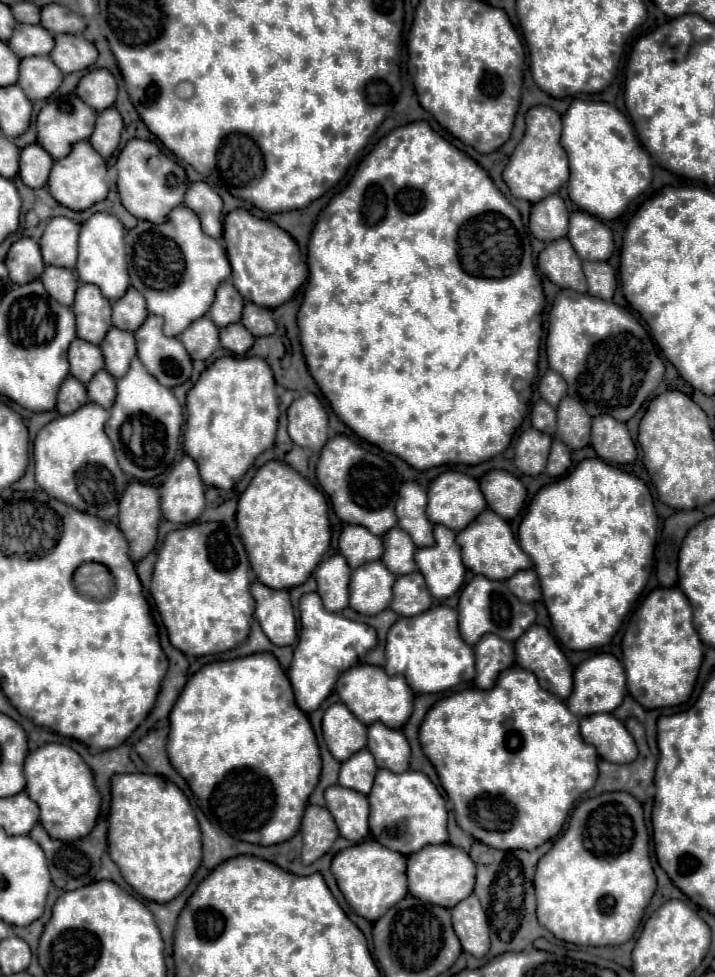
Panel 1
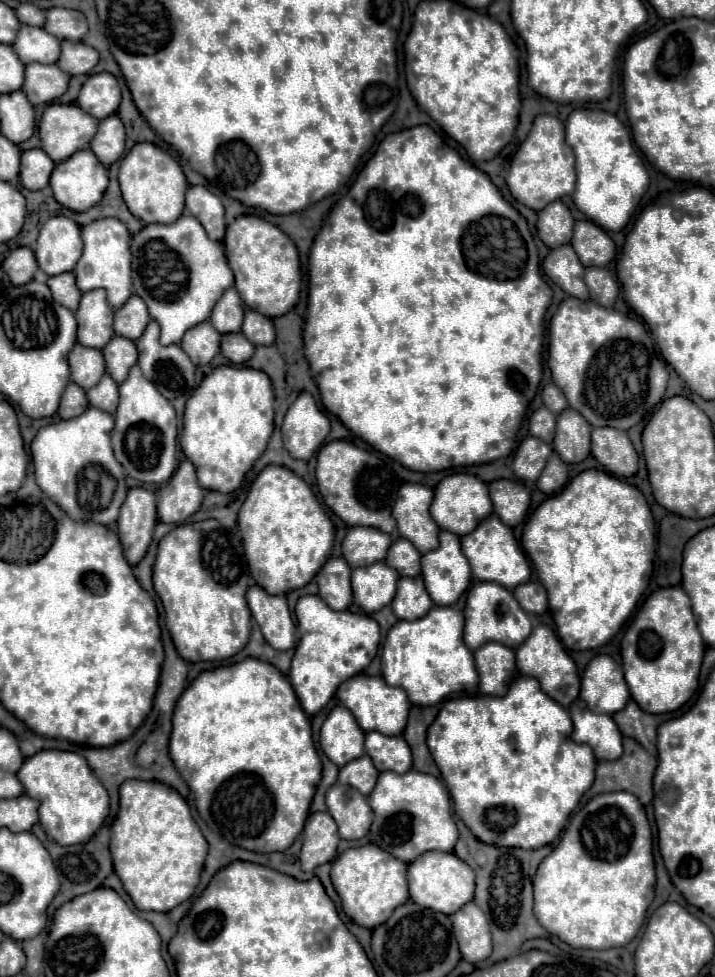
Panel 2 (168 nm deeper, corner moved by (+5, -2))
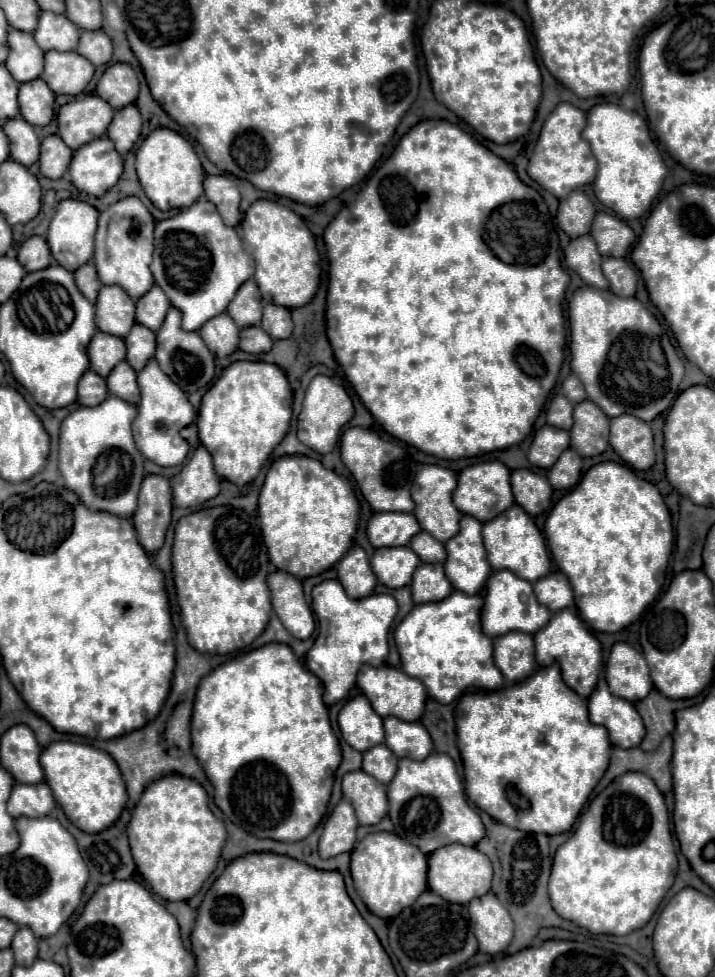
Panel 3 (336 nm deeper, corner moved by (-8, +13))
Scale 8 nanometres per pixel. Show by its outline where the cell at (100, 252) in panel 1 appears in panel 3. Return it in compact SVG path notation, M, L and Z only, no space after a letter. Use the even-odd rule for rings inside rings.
M126 197L100 213L94 265L104 285L120 285L132 299L142 297L152 285L152 251L154 251L154 219L138 197Z

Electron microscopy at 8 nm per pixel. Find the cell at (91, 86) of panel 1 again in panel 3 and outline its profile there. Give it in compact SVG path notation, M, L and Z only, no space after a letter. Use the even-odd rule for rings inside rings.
M128 63L110 65L98 79L96 95L104 97L114 109L130 105L138 97L138 77Z

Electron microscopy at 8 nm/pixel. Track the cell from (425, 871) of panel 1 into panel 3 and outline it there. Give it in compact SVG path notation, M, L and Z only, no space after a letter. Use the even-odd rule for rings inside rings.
M446 845L436 849L436 853L430 853L428 857L428 889L436 895L444 897L452 903L470 903L474 897L482 897L490 891L492 883L492 865L484 853L480 853L476 847L466 845Z

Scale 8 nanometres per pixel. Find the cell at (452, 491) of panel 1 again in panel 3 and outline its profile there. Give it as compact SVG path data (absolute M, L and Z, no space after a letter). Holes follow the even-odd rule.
M486 461L478 465L470 465L460 471L456 493L452 495L454 505L464 515L472 515L478 521L490 521L492 517L500 515L504 509L508 509L514 503L512 489L510 489L510 469L500 461Z

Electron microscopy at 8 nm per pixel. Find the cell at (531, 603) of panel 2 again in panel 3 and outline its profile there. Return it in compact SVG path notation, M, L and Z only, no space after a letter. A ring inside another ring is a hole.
M554 571L548 577L542 577L534 583L534 593L542 605L546 605L550 611L560 611L574 605L572 587L568 583L568 577L564 577L562 571Z

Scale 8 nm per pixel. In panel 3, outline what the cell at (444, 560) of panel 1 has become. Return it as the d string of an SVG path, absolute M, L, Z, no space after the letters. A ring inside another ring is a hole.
M464 515L460 519L458 535L444 543L444 549L448 553L444 563L448 581L452 581L454 589L468 595L476 595L490 575L490 565L480 533L482 523L470 515Z

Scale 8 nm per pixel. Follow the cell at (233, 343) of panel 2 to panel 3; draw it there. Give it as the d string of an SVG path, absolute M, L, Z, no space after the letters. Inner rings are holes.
M252 325L248 329L240 331L240 345L242 351L246 353L262 353L262 351L270 351L272 349L272 339L268 337L268 333L264 333L262 327Z

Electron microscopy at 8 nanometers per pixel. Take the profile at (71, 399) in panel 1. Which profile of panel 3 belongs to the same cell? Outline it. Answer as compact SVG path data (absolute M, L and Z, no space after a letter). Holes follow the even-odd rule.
M88 369L78 383L78 399L76 401L80 405L86 405L86 407L96 407L106 397L108 397L106 381L100 375L96 375L94 371Z

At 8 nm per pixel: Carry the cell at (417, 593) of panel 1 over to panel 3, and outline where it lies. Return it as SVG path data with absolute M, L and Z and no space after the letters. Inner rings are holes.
M422 563L412 579L412 599L414 603L442 601L452 593L452 585L444 575L442 563Z

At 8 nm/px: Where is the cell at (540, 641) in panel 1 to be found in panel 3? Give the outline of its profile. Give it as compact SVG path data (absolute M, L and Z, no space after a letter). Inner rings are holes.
M562 609L552 615L548 625L540 629L540 633L534 633L536 643L536 661L538 665L550 665L558 663L564 683L574 689L580 697L588 697L598 681L600 675L600 663L602 663L602 647L598 639L592 635L592 631L584 625L578 613L572 609Z

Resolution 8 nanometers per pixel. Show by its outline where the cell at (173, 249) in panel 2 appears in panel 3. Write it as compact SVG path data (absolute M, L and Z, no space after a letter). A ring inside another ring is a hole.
M200 197L178 215L158 221L154 241L154 283L160 285L170 303L182 311L184 331L198 331L204 321L226 311L236 289L254 275L254 259L244 251L236 229L224 225L220 213L216 213L216 207L206 197ZM176 253L186 253L186 257L182 255L182 263L176 261Z

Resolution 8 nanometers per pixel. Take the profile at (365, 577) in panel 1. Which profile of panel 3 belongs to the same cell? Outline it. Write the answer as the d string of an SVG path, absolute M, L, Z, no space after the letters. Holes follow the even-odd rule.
M408 547L376 549L370 559L376 579L390 589L400 589L400 587L410 585L412 573L418 563L420 559Z

